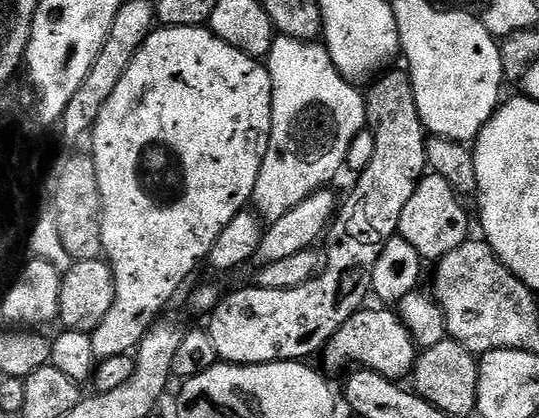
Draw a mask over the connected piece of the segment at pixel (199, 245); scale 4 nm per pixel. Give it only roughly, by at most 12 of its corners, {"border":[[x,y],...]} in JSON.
{"border":[[156,28],[90,134],[115,298],[138,350],[248,208],[271,72]]}

